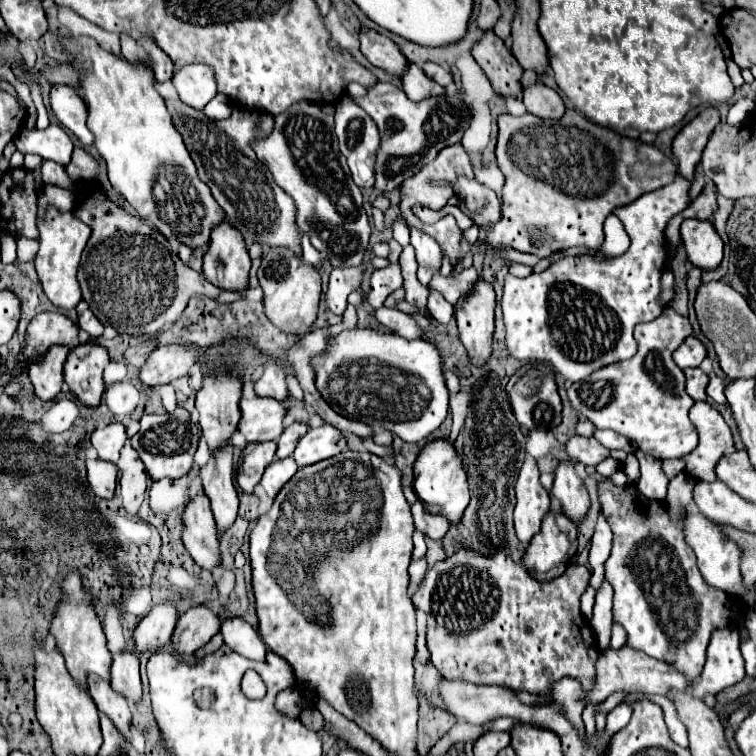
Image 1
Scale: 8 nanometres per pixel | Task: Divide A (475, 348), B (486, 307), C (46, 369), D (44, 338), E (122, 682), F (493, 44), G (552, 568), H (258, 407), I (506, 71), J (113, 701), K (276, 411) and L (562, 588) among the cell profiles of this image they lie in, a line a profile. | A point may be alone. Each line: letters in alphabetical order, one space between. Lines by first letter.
A B
C
D
E
F I
G
H K
J
L

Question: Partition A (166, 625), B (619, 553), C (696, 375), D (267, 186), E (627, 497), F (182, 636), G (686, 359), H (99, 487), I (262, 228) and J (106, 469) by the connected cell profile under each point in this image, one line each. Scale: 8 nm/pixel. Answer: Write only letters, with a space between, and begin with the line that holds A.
A
B E
C
D I
F
G
H J

